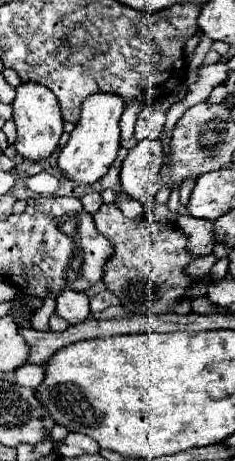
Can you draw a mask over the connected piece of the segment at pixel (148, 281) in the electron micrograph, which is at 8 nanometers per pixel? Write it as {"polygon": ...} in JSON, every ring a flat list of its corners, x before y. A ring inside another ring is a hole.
{"polygon":[[110,202,102,204,94,214,96,228,108,236,114,244,114,256,108,260,102,282,116,294,122,306,130,312,164,312,184,298,186,288,192,280,184,274,186,264,194,258,186,252,186,236,176,224,162,224,148,220,148,216,138,216,134,220,126,218,120,208]]}

